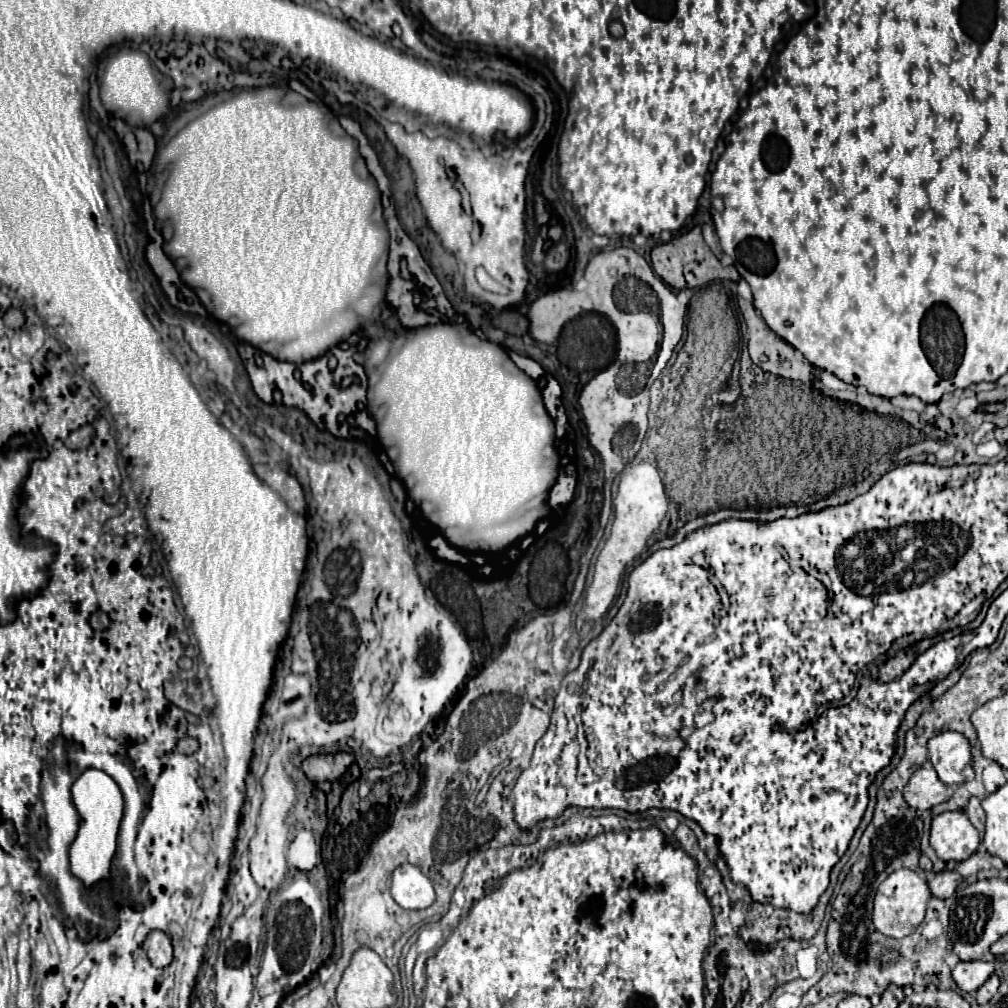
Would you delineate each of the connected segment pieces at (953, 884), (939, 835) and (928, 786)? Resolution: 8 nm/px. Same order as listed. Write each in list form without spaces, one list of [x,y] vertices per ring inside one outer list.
[[[940,871],[928,877],[928,887],[932,895],[938,899],[952,897],[960,883],[962,883],[962,875],[958,875],[956,871]]]
[[[944,811],[932,819],[930,845],[942,861],[964,861],[980,845],[980,833],[964,811]]]
[[[928,761],[918,771],[914,771],[902,793],[906,803],[920,811],[932,809],[950,797],[950,789],[938,779],[934,767]]]

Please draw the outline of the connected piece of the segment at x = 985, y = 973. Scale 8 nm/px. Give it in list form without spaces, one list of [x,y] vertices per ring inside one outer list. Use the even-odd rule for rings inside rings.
[[[968,961],[968,963],[958,963],[952,969],[952,979],[958,985],[960,991],[964,993],[974,993],[978,987],[984,985],[984,981],[992,975],[994,963],[988,961]]]

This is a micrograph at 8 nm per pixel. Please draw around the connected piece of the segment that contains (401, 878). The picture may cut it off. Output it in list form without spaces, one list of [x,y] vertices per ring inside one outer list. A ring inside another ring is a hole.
[[[404,863],[392,873],[392,897],[404,909],[426,909],[436,901],[432,881],[410,863]]]

